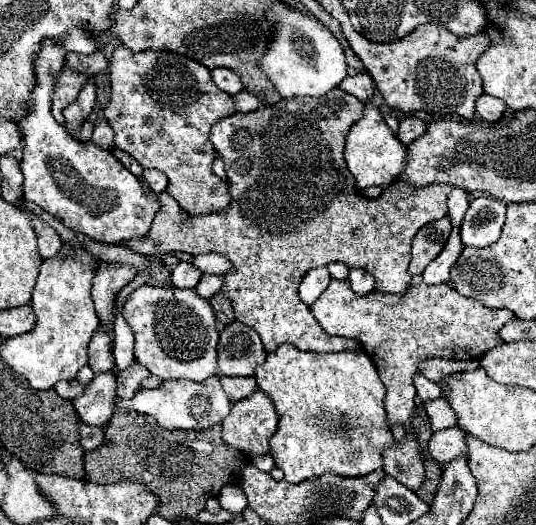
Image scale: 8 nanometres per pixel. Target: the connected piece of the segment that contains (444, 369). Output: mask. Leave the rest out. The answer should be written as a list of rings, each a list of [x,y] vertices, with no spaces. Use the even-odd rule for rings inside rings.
[[[427,359],[421,363],[421,373],[431,379],[433,383],[443,383],[445,377],[453,375],[453,373],[465,373],[465,371],[473,371],[479,369],[479,361],[449,361],[449,359]]]

